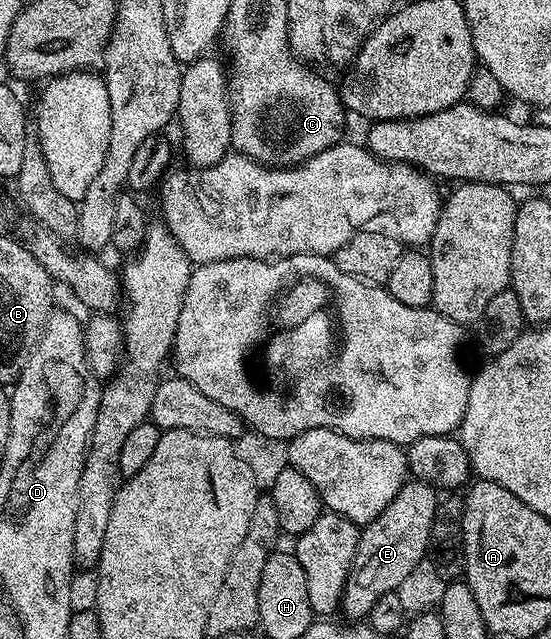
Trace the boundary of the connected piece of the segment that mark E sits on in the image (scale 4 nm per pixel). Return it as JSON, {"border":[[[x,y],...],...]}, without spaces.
{"border":[[[408,480],[401,487],[401,491],[397,491],[397,495],[393,495],[393,503],[389,503],[389,507],[385,507],[385,511],[381,511],[381,515],[377,515],[377,519],[373,519],[360,528],[357,551],[353,555],[353,563],[349,567],[349,579],[345,579],[341,604],[342,616],[347,616],[344,618],[366,618],[373,603],[377,603],[377,599],[381,599],[381,595],[396,592],[401,587],[401,583],[408,578],[409,573],[413,571],[413,567],[416,567],[417,563],[428,556],[427,544],[433,523],[433,507],[436,496],[436,490],[426,481]]]}

